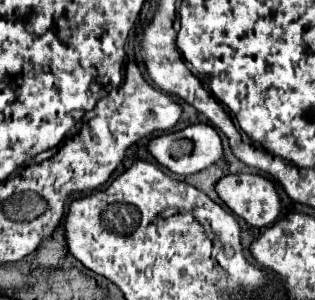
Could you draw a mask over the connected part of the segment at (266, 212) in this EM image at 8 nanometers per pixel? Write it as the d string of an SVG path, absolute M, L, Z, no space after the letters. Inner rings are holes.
M228 174L218 180L216 192L222 198L222 202L240 218L244 218L250 226L262 228L276 222L280 216L280 198L276 192L276 186L272 180L260 176L260 174Z

